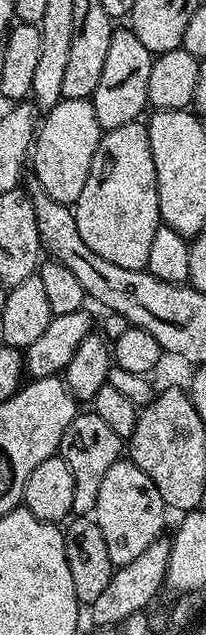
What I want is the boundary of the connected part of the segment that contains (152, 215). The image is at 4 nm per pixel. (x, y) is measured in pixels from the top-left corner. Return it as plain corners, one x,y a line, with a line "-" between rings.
141,120
103,132
96,155
92,155
88,183
84,183
84,191
80,191
80,199
72,208
80,239
96,255
116,263
116,267
145,269
160,218
156,163
152,163
152,143
148,143
148,131

